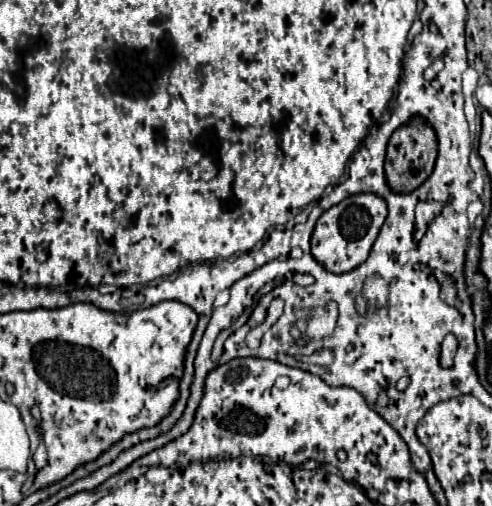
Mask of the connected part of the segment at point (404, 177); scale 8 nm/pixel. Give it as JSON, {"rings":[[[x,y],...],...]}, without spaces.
{"rings":[[[412,119],[408,125],[400,127],[394,131],[388,143],[388,153],[386,153],[386,163],[384,163],[384,175],[394,193],[412,193],[418,189],[432,173],[434,161],[438,153],[438,143],[436,143],[436,133],[420,119]]]}

